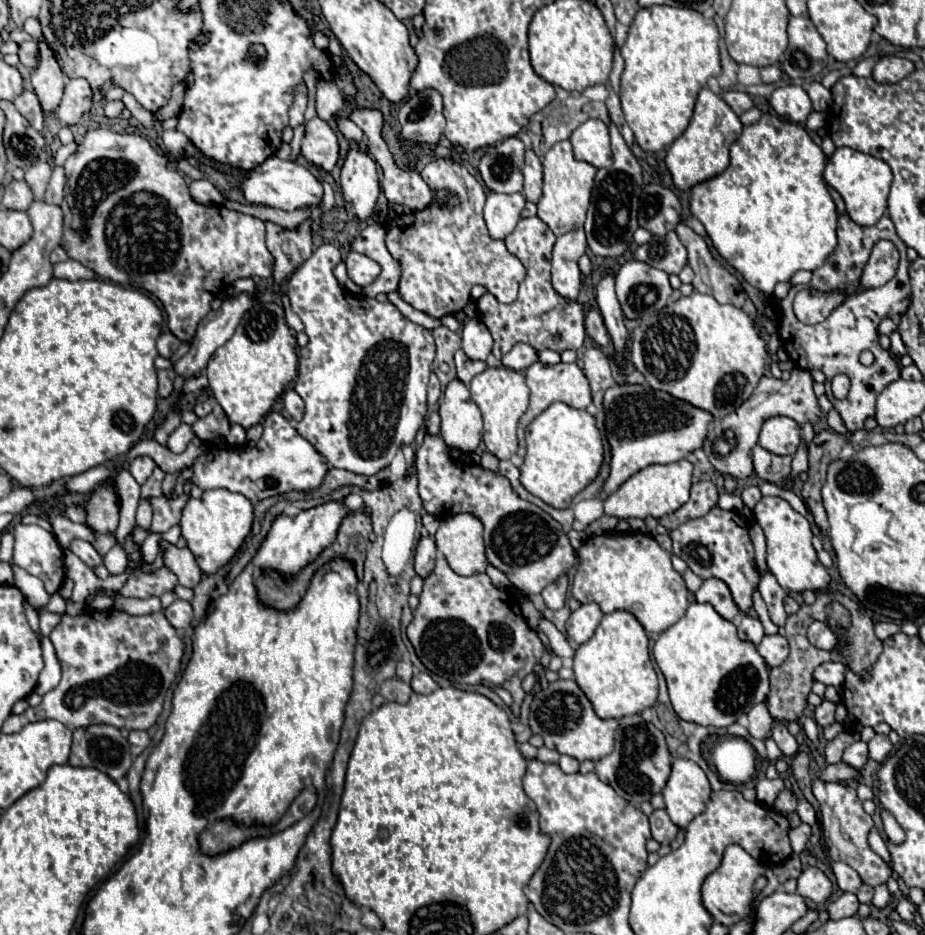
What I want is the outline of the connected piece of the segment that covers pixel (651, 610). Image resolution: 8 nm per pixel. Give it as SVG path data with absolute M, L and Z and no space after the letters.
M606 532L590 536L578 554L580 564L572 584L572 596L578 602L596 602L604 614L628 610L648 632L658 634L686 614L690 592L684 578L672 568L670 552L662 550L652 536L642 532Z

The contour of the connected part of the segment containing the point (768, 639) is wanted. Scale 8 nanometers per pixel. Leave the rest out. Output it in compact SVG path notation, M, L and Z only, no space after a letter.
M772 634L772 636L764 636L762 642L758 644L758 654L766 660L766 664L770 668L782 664L788 656L788 642L784 636L780 634Z

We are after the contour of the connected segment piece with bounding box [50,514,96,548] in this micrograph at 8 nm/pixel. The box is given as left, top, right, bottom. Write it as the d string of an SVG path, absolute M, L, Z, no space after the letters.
M56 514L50 524L52 524L52 532L54 532L54 536L56 536L56 540L60 542L62 548L68 548L74 538L82 538L82 540L88 540L88 542L96 540L94 532L88 526L76 524L62 514Z

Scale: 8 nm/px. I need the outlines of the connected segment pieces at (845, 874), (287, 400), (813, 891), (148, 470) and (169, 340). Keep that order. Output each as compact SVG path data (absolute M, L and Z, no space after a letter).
M834 862L832 870L834 870L838 886L844 892L858 892L858 888L862 886L862 878L858 876L856 870L852 870L848 864L842 864L842 862Z
M286 392L284 396L284 404L286 404L286 412L290 414L292 420L300 420L302 414L304 414L304 404L302 404L302 398L296 394L296 392Z
M808 866L798 878L798 894L814 900L820 906L826 904L826 900L832 896L832 890L832 880L820 868Z
M148 456L134 458L134 460L130 460L130 464L128 464L128 470L130 470L130 474L134 476L134 480L136 480L138 484L144 484L144 482L150 478L150 474L152 474L154 468L156 468L156 464L154 464L154 460L148 458Z
M172 332L160 334L160 338L158 338L158 354L162 358L172 358L172 354L176 352L178 346L180 346L180 340Z

